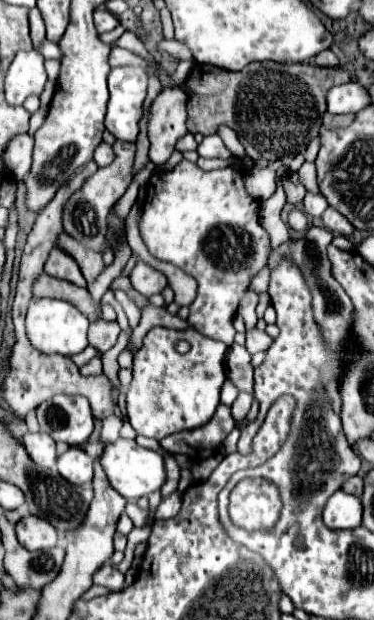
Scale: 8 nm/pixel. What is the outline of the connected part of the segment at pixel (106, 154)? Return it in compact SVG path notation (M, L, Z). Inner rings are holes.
M102 141L98 147L96 147L96 153L94 153L94 161L98 163L98 167L106 167L110 165L114 159L114 153L112 153L112 145L108 145L106 141Z

